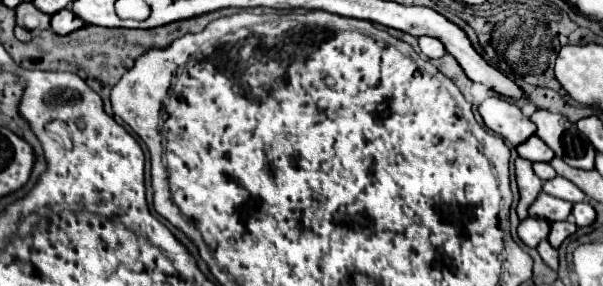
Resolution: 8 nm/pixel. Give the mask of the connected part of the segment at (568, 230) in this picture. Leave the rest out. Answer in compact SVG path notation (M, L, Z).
M570 219L552 223L552 231L550 231L550 235L548 235L548 241L550 241L550 245L554 245L554 249L558 249L560 243L562 243L568 235L572 235L574 231L576 231L576 225L574 225L574 221L570 221Z

